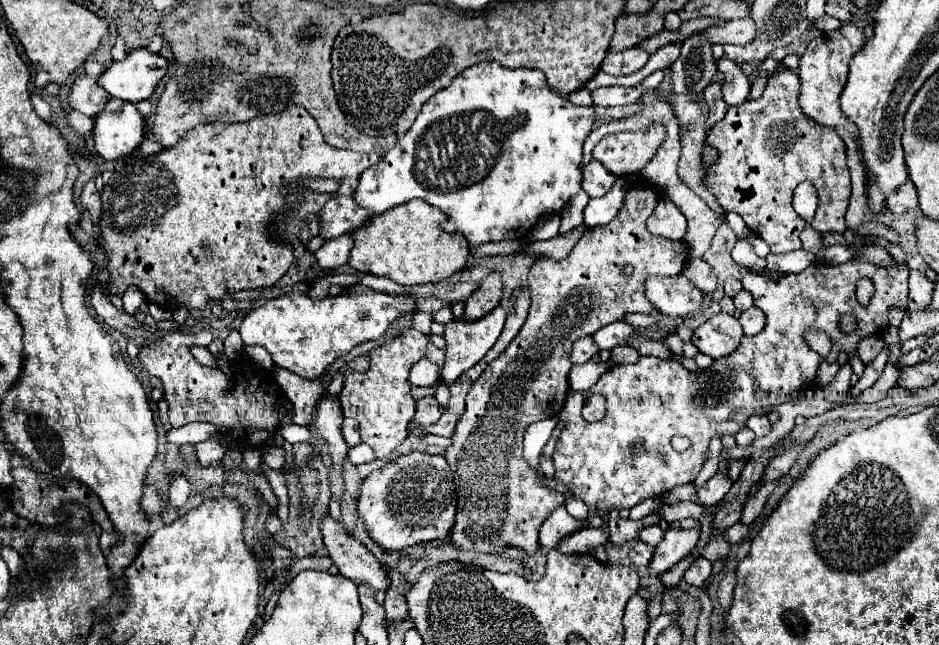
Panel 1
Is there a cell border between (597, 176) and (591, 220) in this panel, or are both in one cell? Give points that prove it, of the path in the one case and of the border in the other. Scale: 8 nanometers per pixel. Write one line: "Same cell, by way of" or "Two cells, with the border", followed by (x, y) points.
Two cells, with the border (591, 198), (599, 198), (603, 197), (603, 195), (606, 195), (607, 191), (611, 189), (611, 187), (616, 183), (616, 180), (618, 178)

